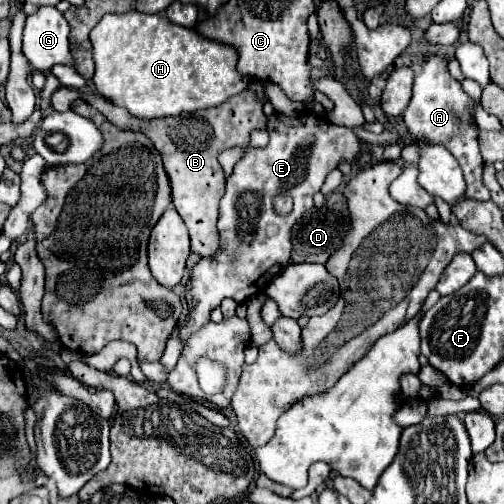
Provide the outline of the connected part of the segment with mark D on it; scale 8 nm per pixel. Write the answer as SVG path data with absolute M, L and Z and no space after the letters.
M335 191L327 197L327 203L323 207L313 207L309 213L305 213L297 225L291 231L291 263L321 263L325 265L327 259L343 245L345 235L351 229L351 217L345 203L343 193Z

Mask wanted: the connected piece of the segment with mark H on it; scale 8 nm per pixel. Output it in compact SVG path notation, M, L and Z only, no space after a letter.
M129 11L123 15L105 15L93 29L91 43L97 65L93 75L97 91L113 105L121 105L141 119L169 117L177 113L191 113L197 109L217 107L229 97L241 93L251 83L251 77L243 77L237 71L237 49L207 37L199 37L195 29L175 25L159 13L145 15L139 11Z

